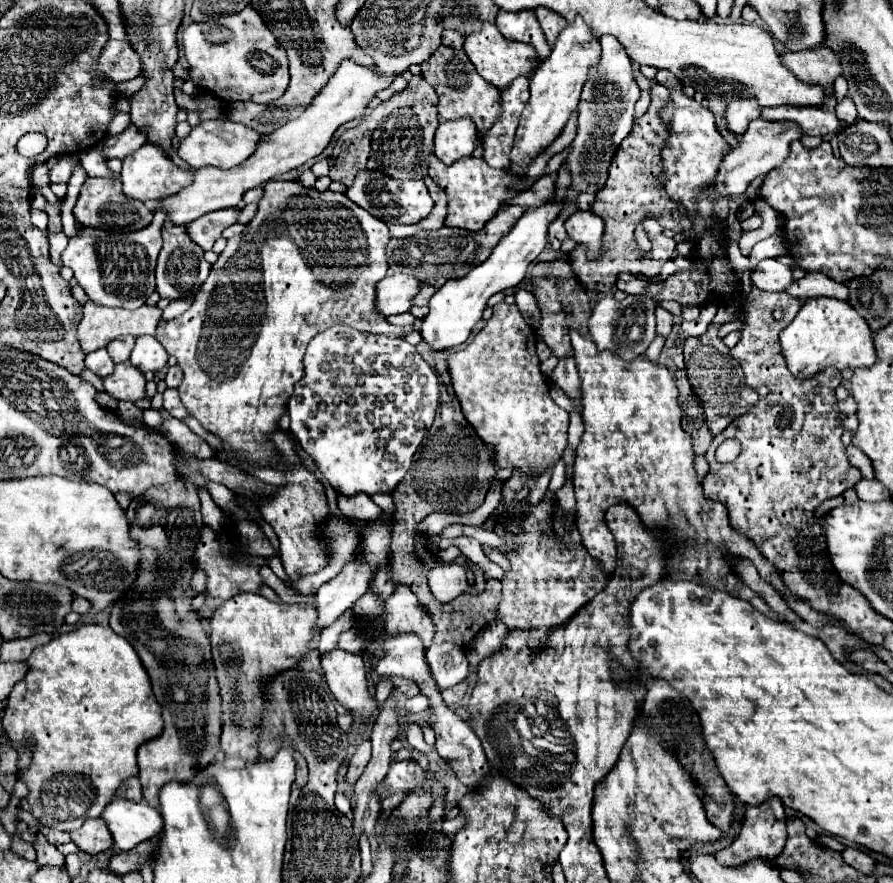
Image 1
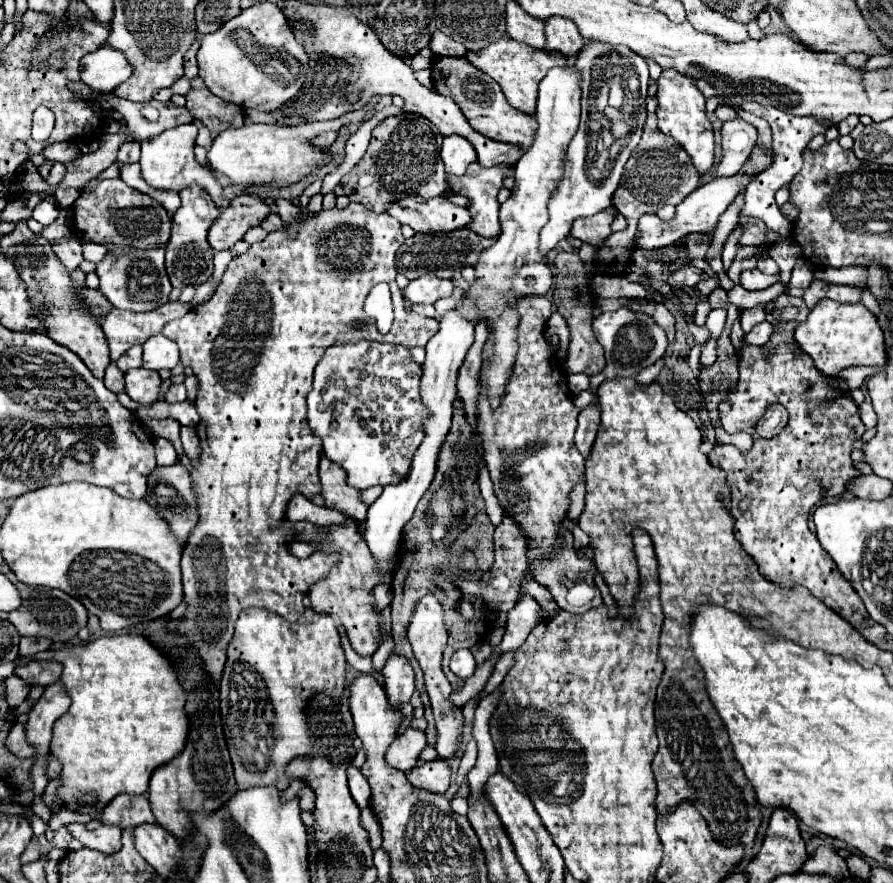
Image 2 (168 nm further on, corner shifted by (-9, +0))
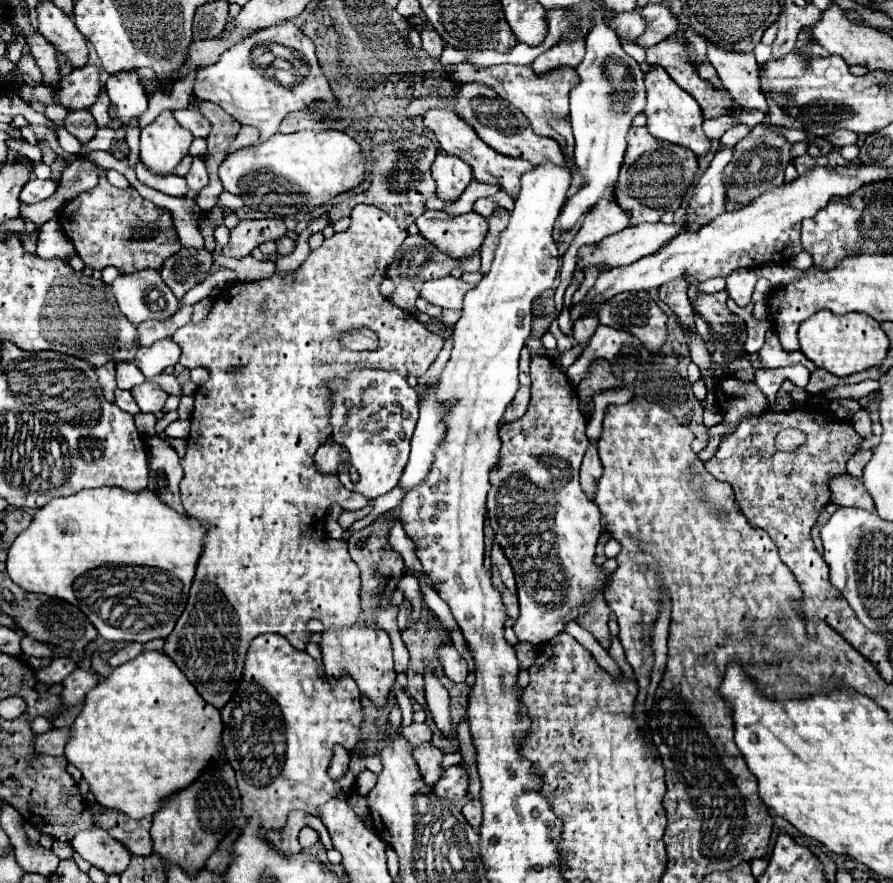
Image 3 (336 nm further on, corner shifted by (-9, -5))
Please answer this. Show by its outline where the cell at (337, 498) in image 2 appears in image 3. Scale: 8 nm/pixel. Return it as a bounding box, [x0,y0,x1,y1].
[315,437,341,473]

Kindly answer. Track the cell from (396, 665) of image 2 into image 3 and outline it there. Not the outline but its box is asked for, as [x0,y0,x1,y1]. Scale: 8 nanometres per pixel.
[349,513,409,673]

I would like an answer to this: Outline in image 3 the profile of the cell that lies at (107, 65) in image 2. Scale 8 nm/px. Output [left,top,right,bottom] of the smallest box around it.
[55,65,101,111]

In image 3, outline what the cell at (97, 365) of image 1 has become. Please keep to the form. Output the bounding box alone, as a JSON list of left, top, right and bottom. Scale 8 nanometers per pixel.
[115,389,141,415]

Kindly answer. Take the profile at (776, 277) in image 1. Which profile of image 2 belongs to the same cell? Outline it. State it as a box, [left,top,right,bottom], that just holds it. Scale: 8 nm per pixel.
[741,268,779,290]

